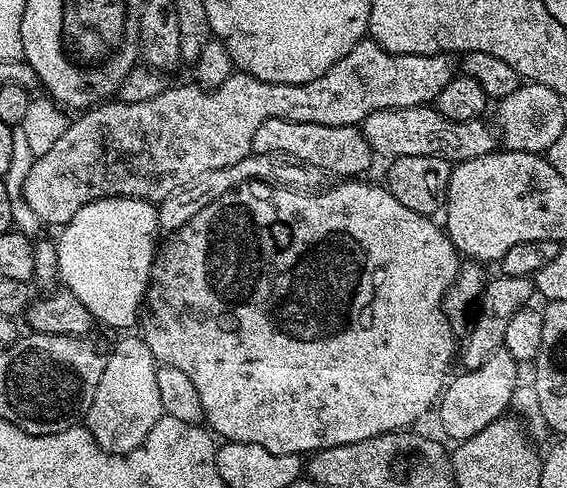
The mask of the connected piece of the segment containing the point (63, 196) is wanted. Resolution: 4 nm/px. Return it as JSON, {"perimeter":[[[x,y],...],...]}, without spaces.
{"perimeter":[[[365,37],[352,51],[345,53],[345,57],[341,57],[341,61],[337,61],[337,65],[333,65],[321,77],[317,77],[308,83],[270,83],[269,81],[261,81],[252,75],[232,73],[219,87],[212,87],[210,89],[204,89],[198,85],[190,85],[191,87],[175,87],[175,85],[171,85],[168,86],[167,90],[149,101],[133,101],[132,103],[104,101],[82,112],[78,117],[72,118],[68,122],[65,133],[61,133],[61,138],[53,145],[53,149],[49,149],[49,153],[40,155],[34,160],[35,164],[28,169],[27,176],[23,179],[23,199],[27,202],[28,209],[41,222],[52,223],[55,229],[62,228],[63,224],[68,223],[73,217],[73,213],[77,213],[77,209],[81,209],[98,199],[112,199],[118,195],[124,195],[130,199],[144,199],[158,205],[165,197],[169,197],[169,193],[173,193],[173,189],[181,189],[181,185],[189,185],[189,181],[194,181],[197,177],[201,177],[201,173],[209,173],[209,169],[225,169],[225,165],[237,165],[237,161],[241,161],[247,155],[252,154],[251,142],[253,141],[253,133],[257,133],[258,127],[265,125],[265,121],[270,119],[288,119],[289,121],[312,123],[313,125],[353,127],[362,124],[363,119],[369,117],[369,113],[377,113],[381,109],[389,109],[390,107],[422,107],[434,104],[437,93],[441,93],[441,89],[445,89],[445,85],[449,85],[449,81],[453,77],[451,63],[447,59],[450,58],[443,53],[438,55],[390,55],[380,43],[376,43],[370,37]]]}

